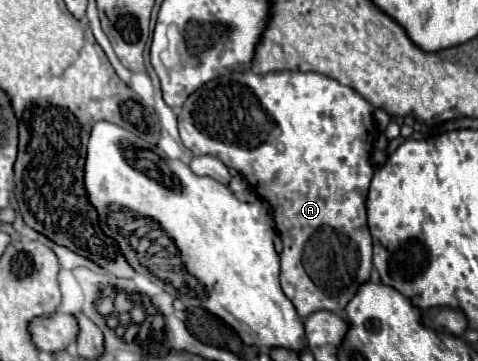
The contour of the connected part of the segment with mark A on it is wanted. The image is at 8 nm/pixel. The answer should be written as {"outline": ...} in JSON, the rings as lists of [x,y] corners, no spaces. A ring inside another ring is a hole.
{"outline":[[[281,70],[281,72],[269,72],[269,74],[253,74],[253,72],[229,72],[225,76],[219,76],[217,80],[211,80],[209,84],[203,84],[193,92],[181,112],[179,112],[179,134],[181,142],[187,150],[191,150],[195,156],[211,154],[217,156],[227,168],[237,168],[239,174],[249,182],[249,186],[265,198],[275,216],[275,228],[283,240],[283,254],[281,254],[281,288],[285,296],[295,302],[295,310],[299,318],[307,318],[311,312],[317,310],[331,310],[331,312],[343,312],[347,302],[355,296],[357,286],[369,280],[371,274],[371,234],[367,228],[367,208],[365,200],[369,194],[369,184],[373,178],[373,164],[371,164],[371,150],[373,150],[373,136],[377,136],[375,120],[373,120],[373,106],[359,96],[353,88],[339,84],[337,80],[317,74],[317,72],[293,72],[293,70]]]}

